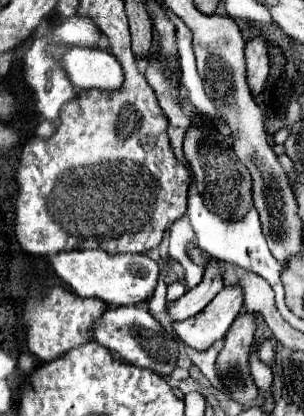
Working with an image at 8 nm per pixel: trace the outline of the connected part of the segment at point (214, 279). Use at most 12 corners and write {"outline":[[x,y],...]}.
{"outline":[[216,260],[204,270],[204,280],[170,304],[174,320],[186,320],[204,310],[224,288]]}

